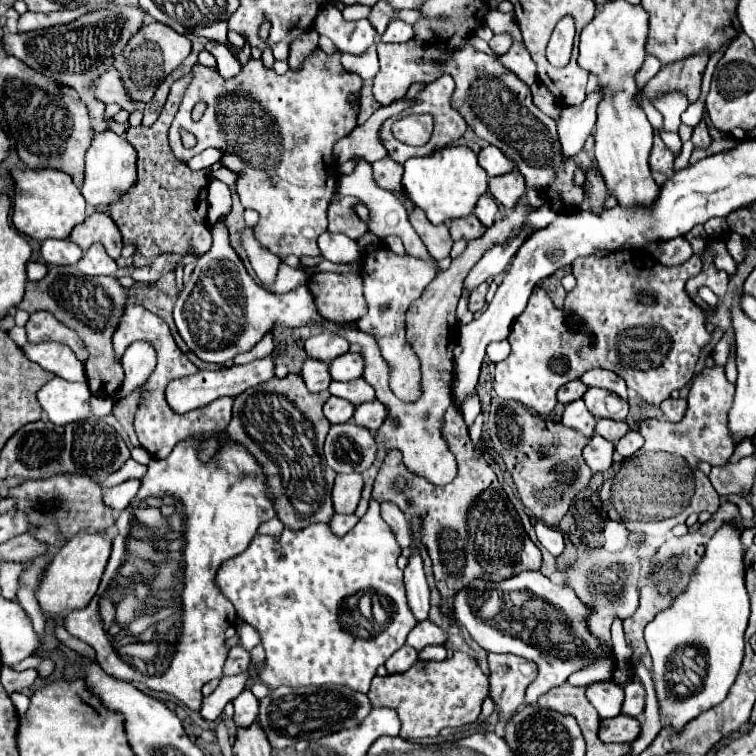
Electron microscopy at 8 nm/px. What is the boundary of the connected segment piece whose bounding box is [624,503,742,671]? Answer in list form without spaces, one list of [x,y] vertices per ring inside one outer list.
[[[724,503],[724,505],[720,505],[720,509],[714,513],[714,519],[710,519],[708,523],[704,523],[704,525],[700,527],[700,535],[698,535],[698,533],[694,533],[694,535],[688,533],[688,535],[680,537],[680,539],[678,539],[678,537],[672,537],[672,539],[668,539],[668,541],[656,551],[656,555],[652,557],[652,563],[654,563],[654,565],[652,565],[652,571],[650,571],[650,575],[646,577],[646,581],[642,581],[642,585],[640,585],[640,605],[638,605],[636,613],[624,621],[626,643],[628,643],[630,649],[634,651],[634,653],[632,653],[632,659],[630,659],[630,671],[634,671],[636,665],[644,665],[648,671],[652,671],[652,659],[650,659],[650,653],[648,653],[646,643],[644,643],[644,637],[642,637],[644,627],[646,627],[660,611],[664,611],[666,607],[670,607],[672,597],[676,597],[676,593],[682,593],[682,591],[686,589],[688,581],[690,581],[692,575],[694,575],[692,569],[702,561],[702,555],[704,555],[704,551],[706,551],[708,541],[710,541],[712,535],[714,535],[724,523],[728,523],[728,521],[738,521],[738,525],[742,527],[740,509],[738,509],[738,505],[734,505],[734,503]]]

